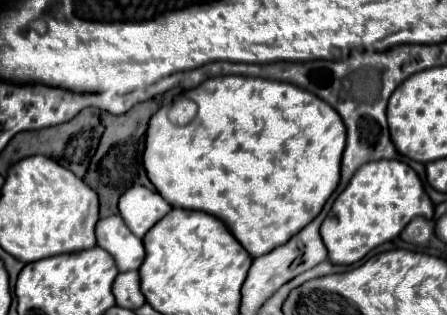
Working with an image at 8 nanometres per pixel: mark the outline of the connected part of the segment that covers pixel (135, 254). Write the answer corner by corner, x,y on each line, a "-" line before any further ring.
120,216
102,218
96,224
96,240
100,248
114,256
120,272
138,270
142,266
146,256
144,242
128,230

